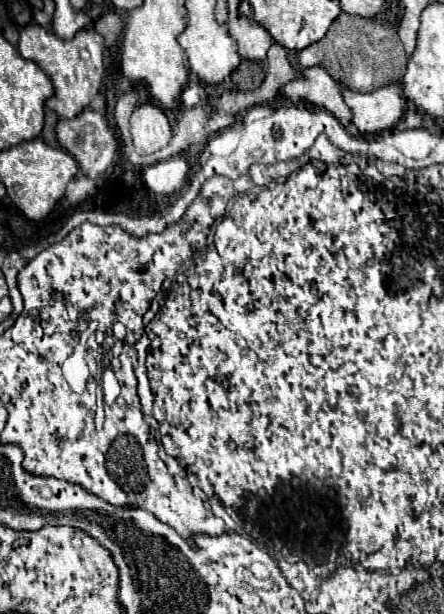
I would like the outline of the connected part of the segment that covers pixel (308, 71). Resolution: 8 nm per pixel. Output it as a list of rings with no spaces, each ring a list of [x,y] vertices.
[[[313,66],[313,68],[305,68],[299,78],[287,82],[283,86],[283,92],[293,100],[293,102],[301,102],[307,100],[311,104],[323,106],[327,112],[335,114],[335,118],[339,118],[339,122],[343,126],[347,126],[351,122],[351,110],[347,108],[347,104],[343,102],[341,96],[341,86],[339,82],[335,82],[325,68],[321,66]]]

